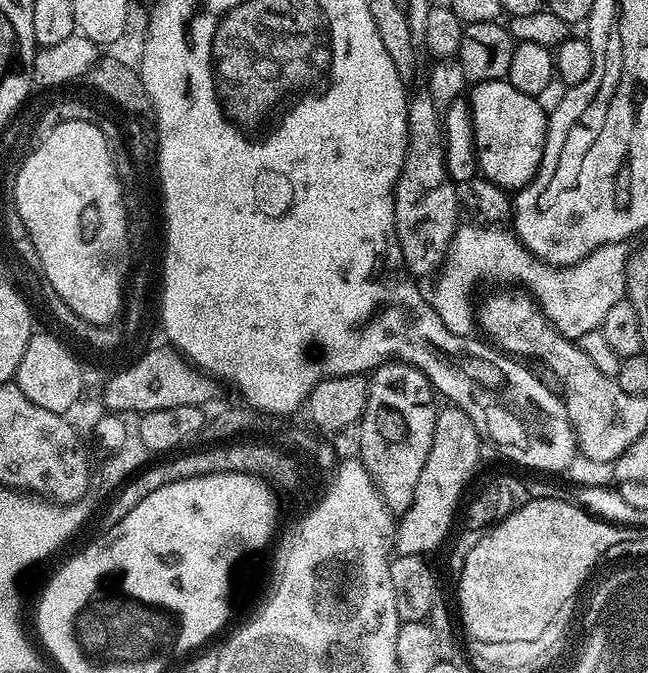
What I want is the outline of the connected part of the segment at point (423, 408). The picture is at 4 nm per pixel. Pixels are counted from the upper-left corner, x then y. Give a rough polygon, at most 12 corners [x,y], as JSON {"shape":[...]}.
{"shape":[[391,361],[369,377],[358,458],[389,513],[433,446],[432,384]]}

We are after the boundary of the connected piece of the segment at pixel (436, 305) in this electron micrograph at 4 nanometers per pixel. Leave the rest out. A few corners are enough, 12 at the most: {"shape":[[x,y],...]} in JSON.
{"shape":[[461,223],[432,308],[473,335],[472,291],[519,286],[567,340],[625,295],[623,243],[573,264],[539,260],[515,231]]}

